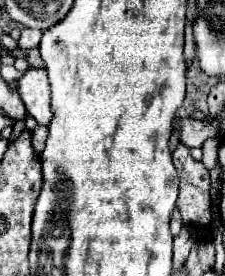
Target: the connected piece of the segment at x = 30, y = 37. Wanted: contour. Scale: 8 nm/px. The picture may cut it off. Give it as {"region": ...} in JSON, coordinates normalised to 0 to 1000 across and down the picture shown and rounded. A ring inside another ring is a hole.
{"region":[[[107,105],[107,112],[98,112],[98,134],[80,141],[80,170],[89,170],[89,178],[169,170],[178,134],[187,134],[187,112],[178,112],[178,105]]]}

